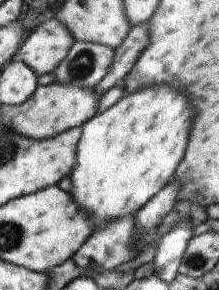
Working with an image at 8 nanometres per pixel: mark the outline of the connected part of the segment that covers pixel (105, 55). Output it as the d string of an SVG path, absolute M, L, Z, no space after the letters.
M75 40L66 58L64 58L53 72L55 78L54 84L58 83L61 85L74 85L75 87L94 89L102 80L102 77L108 74L114 60L114 51L109 46L100 43Z

